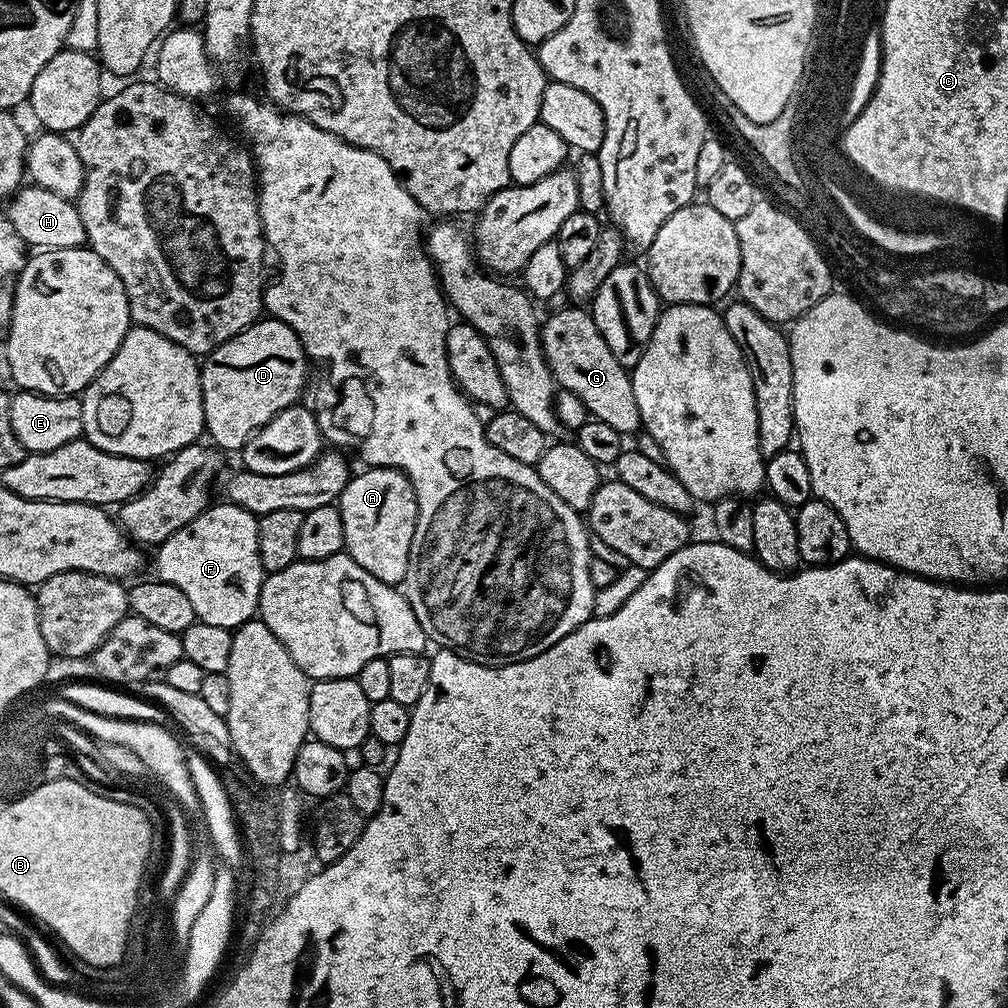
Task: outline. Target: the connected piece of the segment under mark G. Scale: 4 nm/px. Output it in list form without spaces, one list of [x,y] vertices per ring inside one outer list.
[[[568,306],[556,312],[548,321],[543,321],[538,332],[538,343],[544,361],[552,372],[552,379],[563,391],[582,398],[589,417],[614,426],[621,434],[636,434],[641,431],[638,398],[634,398],[634,386],[629,369],[610,354],[606,338],[592,321],[591,311],[580,306]]]

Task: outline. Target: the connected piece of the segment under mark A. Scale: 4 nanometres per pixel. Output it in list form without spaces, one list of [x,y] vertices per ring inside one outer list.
[[[368,466],[349,479],[342,490],[338,507],[342,514],[344,551],[362,570],[374,574],[378,582],[403,585],[410,542],[416,525],[416,491],[408,475],[399,468]]]

